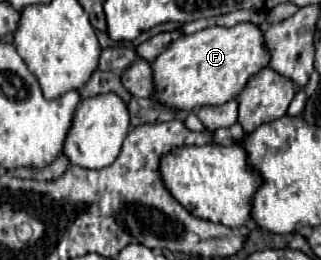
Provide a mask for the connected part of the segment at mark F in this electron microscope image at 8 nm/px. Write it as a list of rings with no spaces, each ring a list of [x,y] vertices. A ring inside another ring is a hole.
[[[244,22],[232,28],[212,26],[180,36],[152,62],[152,100],[166,108],[184,112],[192,112],[210,104],[224,104],[230,98],[236,98],[246,82],[260,68],[264,68],[268,60],[270,58],[264,48],[262,30],[254,24]]]

